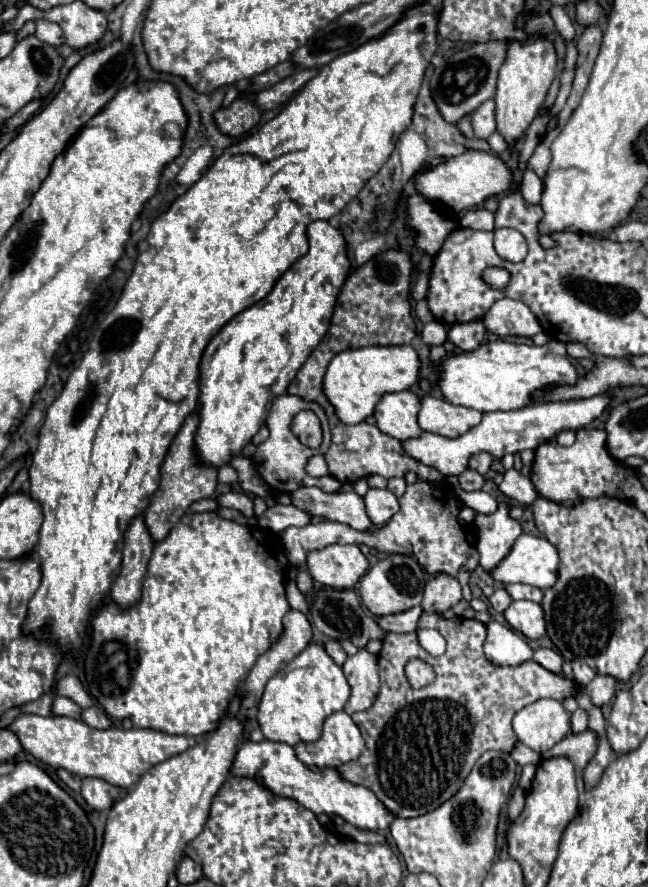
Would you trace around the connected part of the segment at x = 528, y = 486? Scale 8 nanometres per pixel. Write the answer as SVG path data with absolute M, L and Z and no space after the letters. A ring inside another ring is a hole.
M511 468L505 472L505 478L503 482L499 484L499 490L507 496L507 498L513 498L521 504L533 504L535 498L537 498L537 490L535 486L531 484L531 480L527 476L523 476L519 470Z

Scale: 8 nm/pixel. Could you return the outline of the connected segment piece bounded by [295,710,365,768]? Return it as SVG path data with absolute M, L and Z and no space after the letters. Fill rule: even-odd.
M333 712L325 724L323 724L323 736L313 742L313 746L307 750L307 744L297 744L295 754L297 758L307 766L333 766L337 768L343 762L355 760L365 750L365 740L351 720L347 712Z

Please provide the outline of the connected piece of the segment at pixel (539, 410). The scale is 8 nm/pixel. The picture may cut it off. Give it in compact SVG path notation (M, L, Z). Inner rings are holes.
M601 394L601 396L587 398L587 400L539 402L539 404L531 404L531 406L525 406L519 410L509 410L509 412L487 412L487 414L483 414L483 420L479 422L479 426L473 426L463 436L445 438L439 434L423 432L419 438L403 440L401 450L409 458L439 470L443 476L459 476L467 468L467 460L473 454L489 452L495 458L503 458L505 454L523 452L527 448L535 450L539 444L555 438L557 432L561 432L561 430L577 430L577 428L587 426L589 422L593 422L595 418L599 418L603 414L607 404L609 404L609 396Z

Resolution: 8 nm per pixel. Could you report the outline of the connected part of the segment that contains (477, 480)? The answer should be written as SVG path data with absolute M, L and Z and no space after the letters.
M467 468L461 476L459 476L459 484L463 490L481 490L485 484L485 478L479 472L471 472L471 468Z

